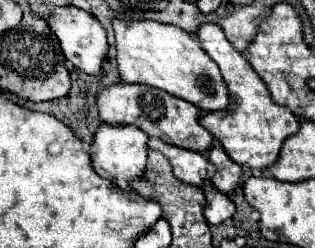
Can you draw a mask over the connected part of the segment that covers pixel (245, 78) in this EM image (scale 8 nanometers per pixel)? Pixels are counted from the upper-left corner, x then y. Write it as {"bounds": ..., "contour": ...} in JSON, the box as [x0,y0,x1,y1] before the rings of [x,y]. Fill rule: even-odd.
{"bounds":[197,25,299,171],"contour":[[[201,25],[197,37],[207,55],[219,65],[221,75],[231,93],[231,103],[227,109],[203,113],[199,123],[221,141],[221,145],[227,149],[227,155],[239,165],[249,165],[257,171],[269,169],[273,163],[277,163],[285,139],[299,131],[299,119],[287,107],[281,107],[271,99],[271,93],[267,91],[263,79],[255,73],[247,59],[229,43],[219,25]]]}

